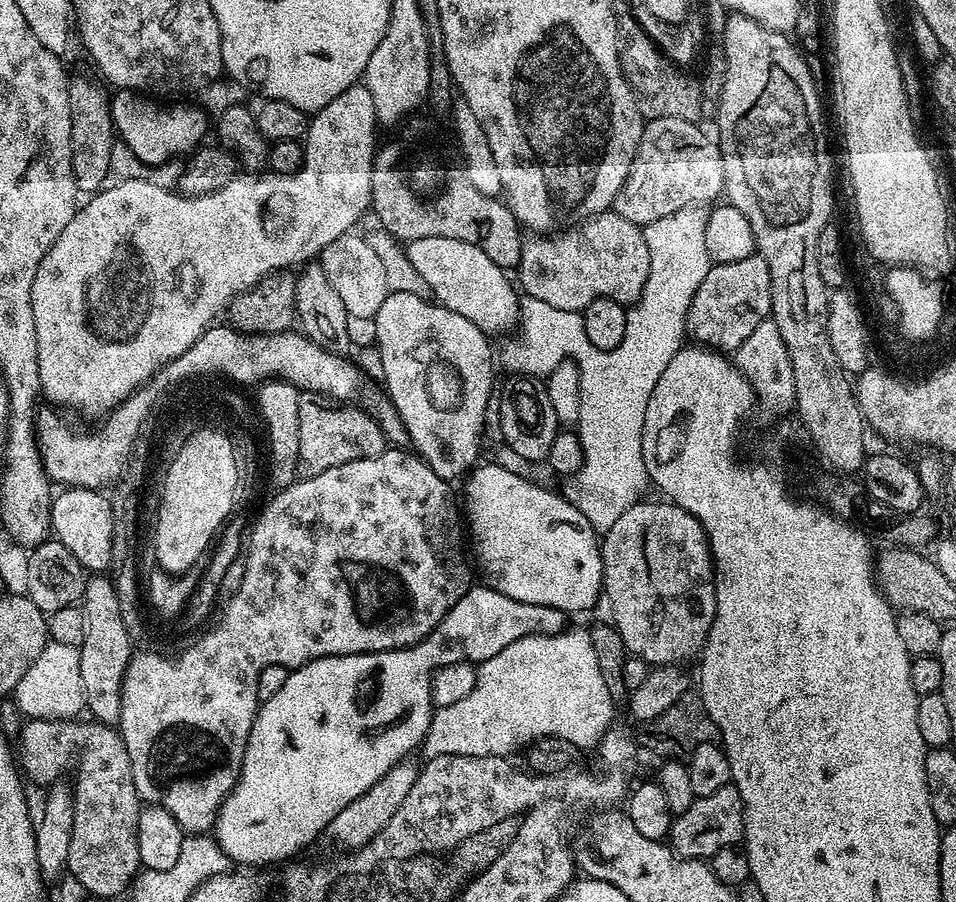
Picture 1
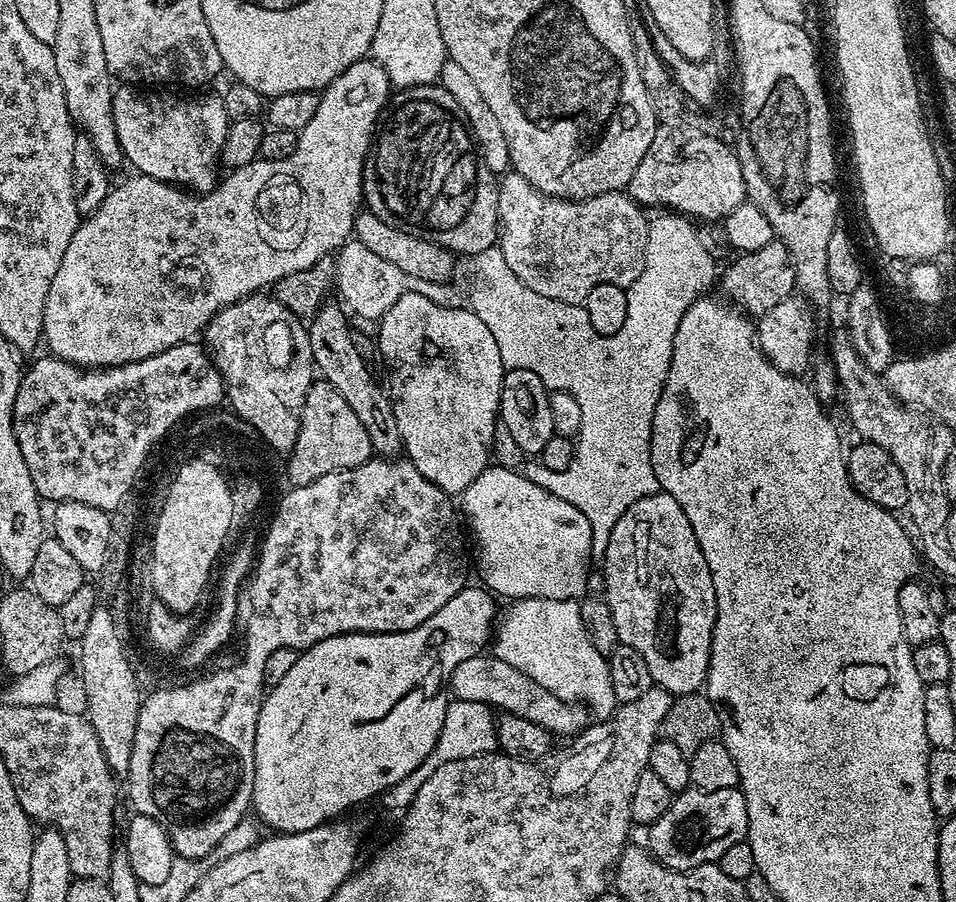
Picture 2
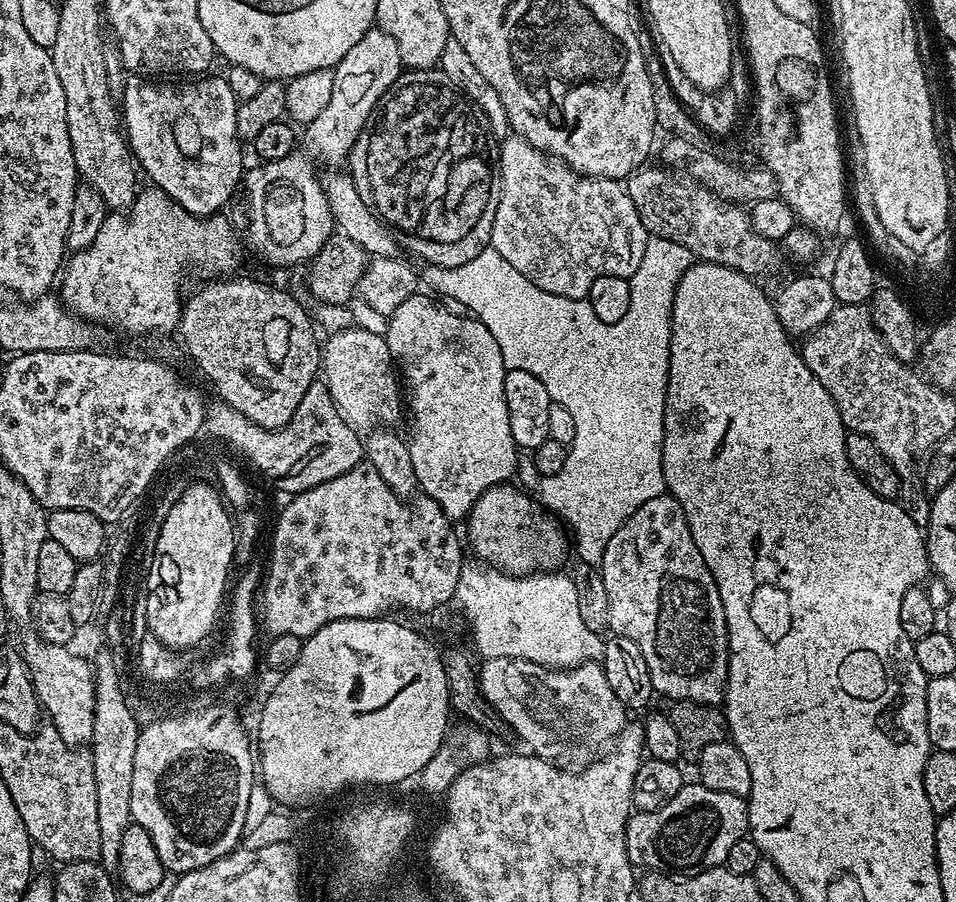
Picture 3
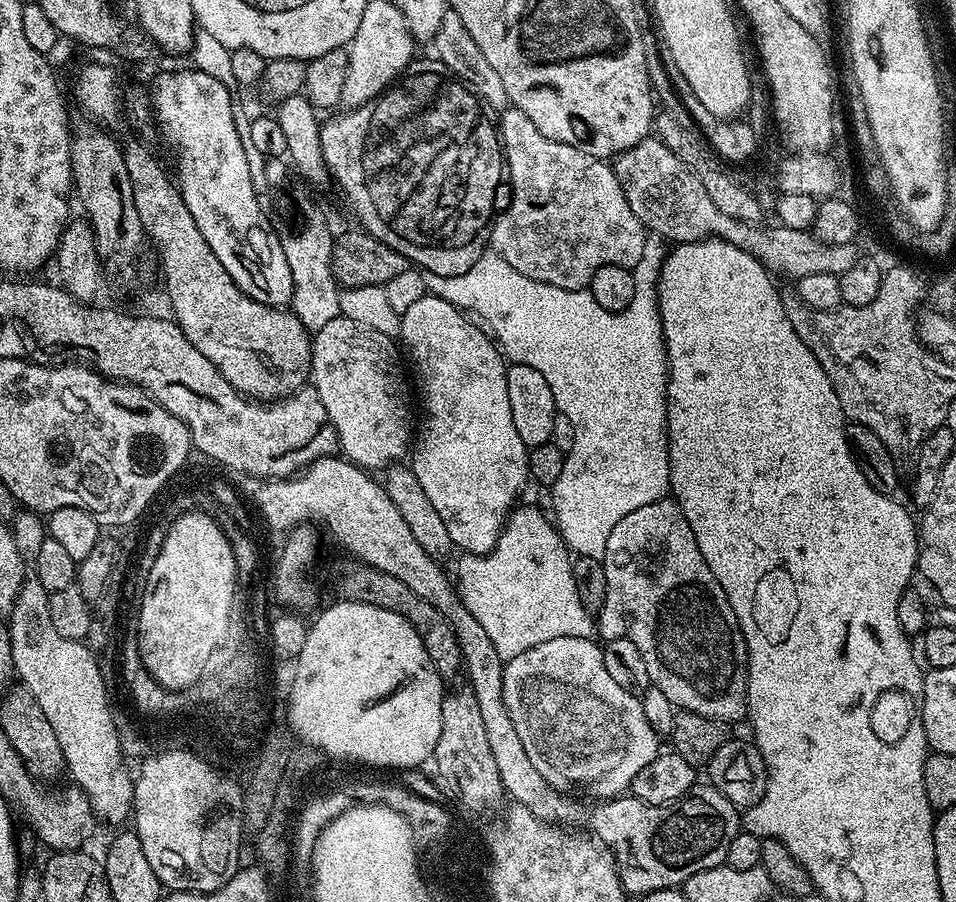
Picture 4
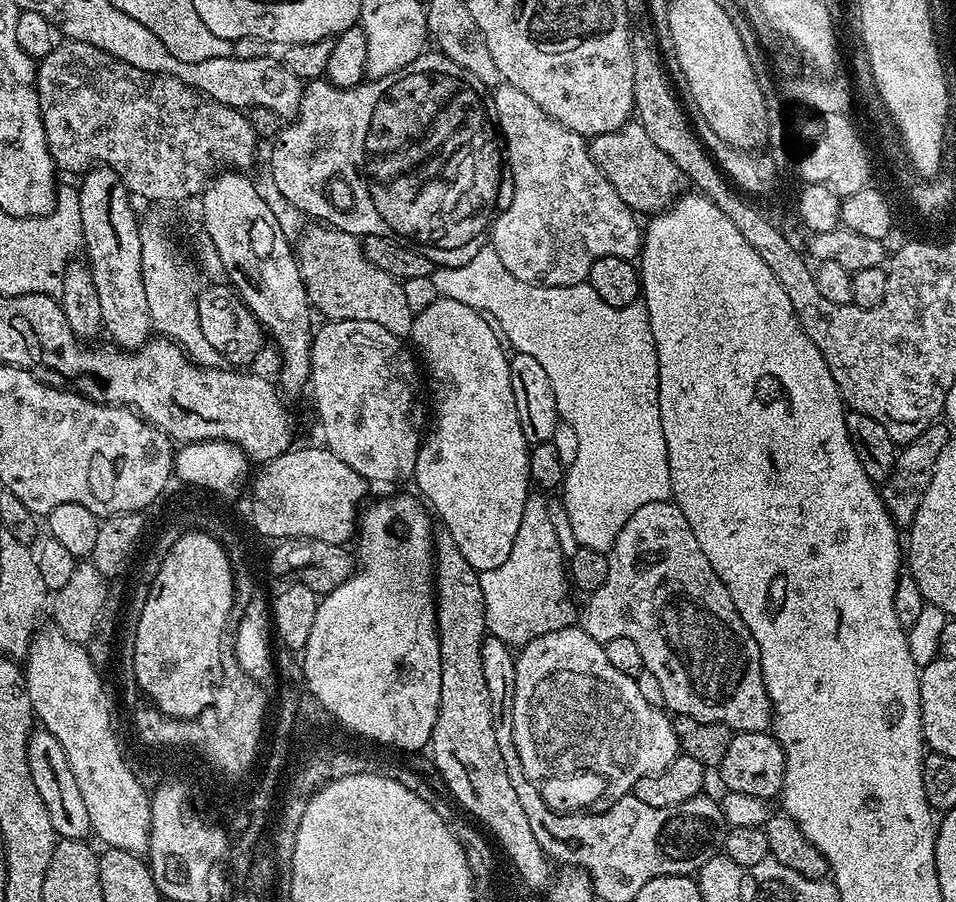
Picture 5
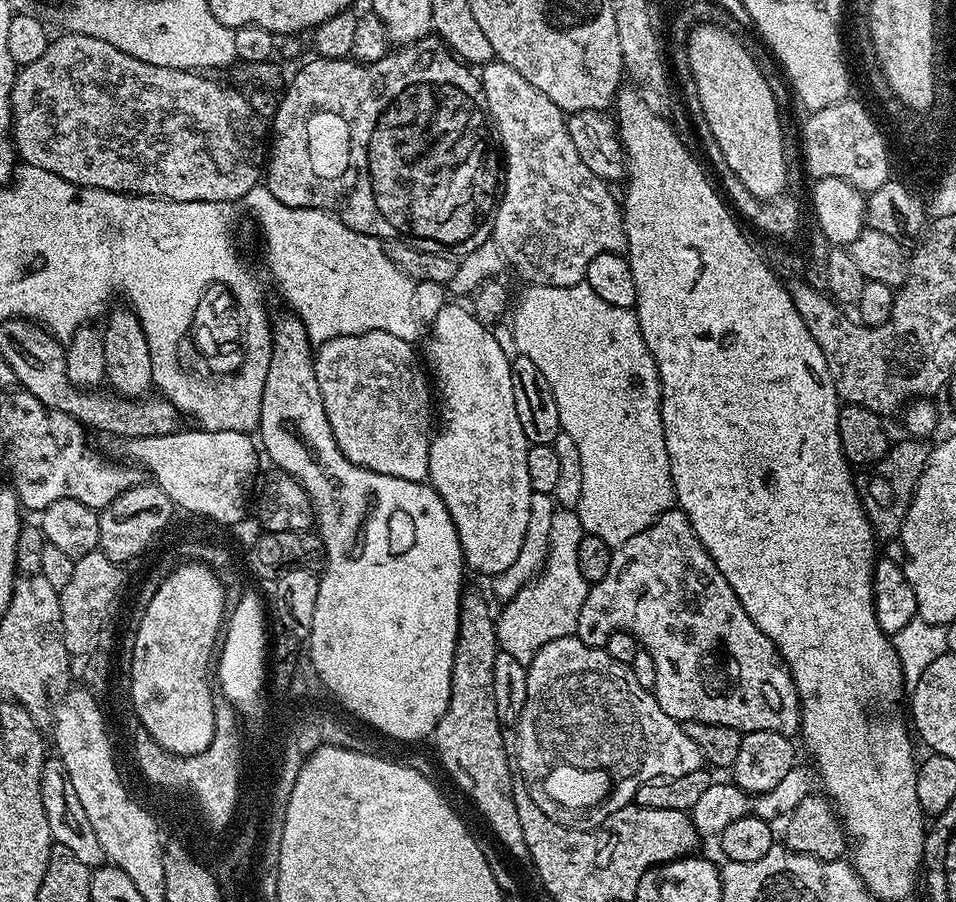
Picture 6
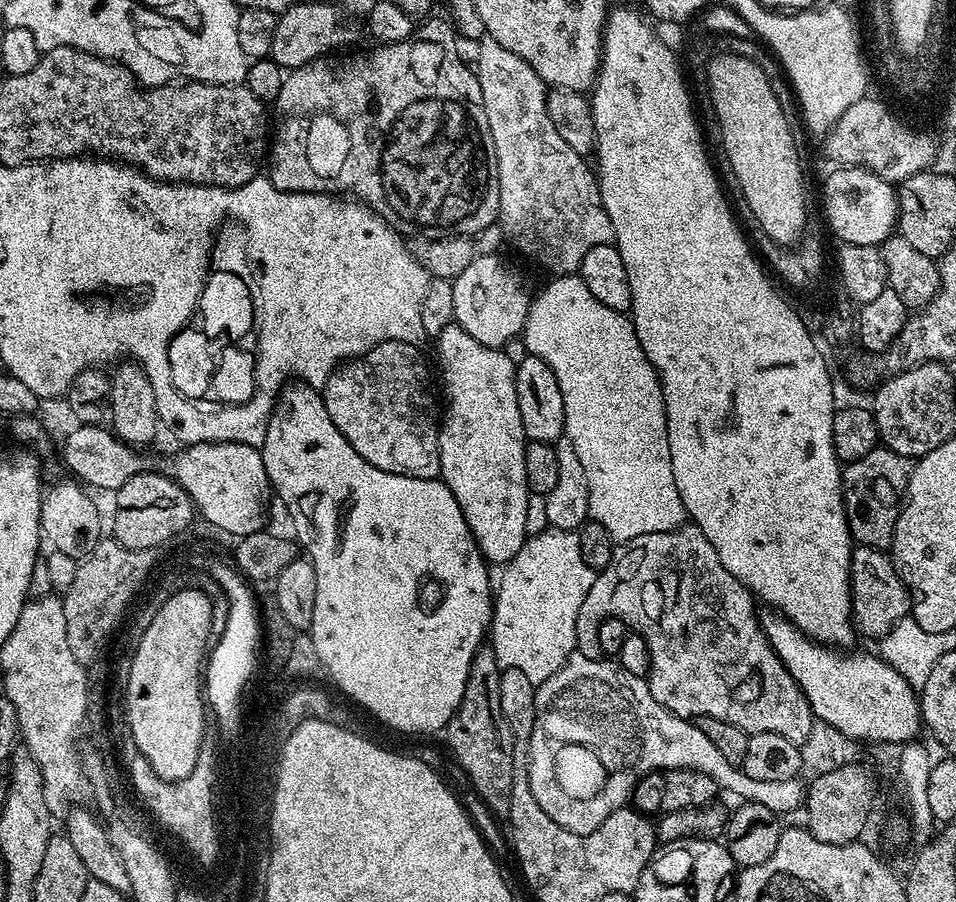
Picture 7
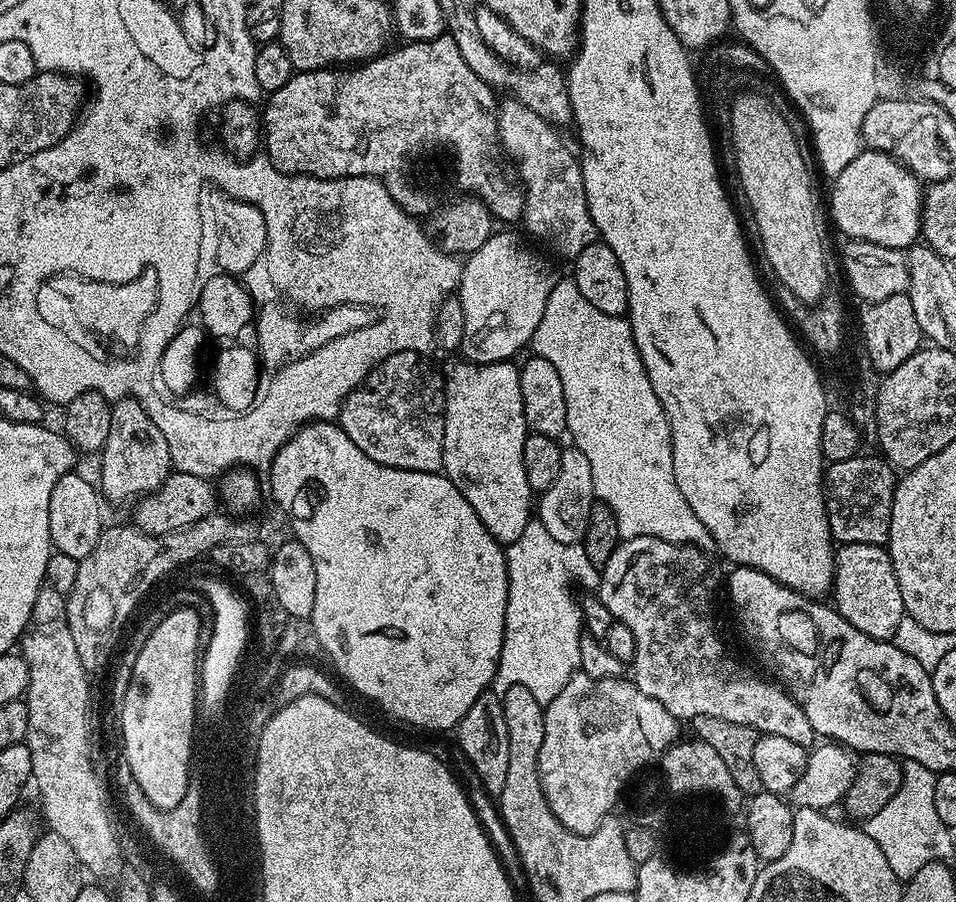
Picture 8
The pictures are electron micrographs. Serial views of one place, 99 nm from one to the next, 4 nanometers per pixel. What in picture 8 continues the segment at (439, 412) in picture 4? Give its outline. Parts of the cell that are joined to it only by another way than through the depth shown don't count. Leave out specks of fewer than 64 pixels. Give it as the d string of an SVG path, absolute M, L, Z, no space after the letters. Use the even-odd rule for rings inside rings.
M457 359L457 364L452 364L446 368L446 379L444 382L444 437L442 438L442 462L444 463L442 472L448 477L449 482L460 491L462 498L474 506L474 514L482 518L488 533L494 537L501 546L514 543L518 534L526 530L528 521L534 516L534 493L532 487L526 482L526 466L522 466L522 446L526 438L530 435L526 426L526 418L522 410L522 386L520 385L520 370L515 363L503 360L497 364L471 364L469 360Z

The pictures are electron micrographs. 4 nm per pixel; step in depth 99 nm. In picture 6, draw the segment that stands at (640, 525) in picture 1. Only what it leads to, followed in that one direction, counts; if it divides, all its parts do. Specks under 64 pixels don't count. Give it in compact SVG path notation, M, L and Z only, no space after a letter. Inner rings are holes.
M673 506L667 512L657 516L656 521L650 527L634 534L634 538L630 538L615 549L606 578L602 578L597 584L589 587L586 602L582 602L582 610L578 614L574 635L586 646L603 648L608 636L615 632L628 632L635 638L641 649L648 651L654 659L656 682L652 689L653 696L662 710L665 710L666 714L680 723L686 721L710 722L712 725L730 726L731 729L738 729L742 734L752 731L768 731L789 738L795 737L799 733L800 696L797 694L792 676L782 663L779 653L770 642L770 638L762 634L758 626L754 625L753 619L746 613L741 600L731 589L730 582L726 582L726 578L722 578L722 570L718 570L714 558L710 558L710 554L706 550L706 546L702 546L698 534L694 534L694 526L690 526L690 518L686 518L686 514L679 506Z

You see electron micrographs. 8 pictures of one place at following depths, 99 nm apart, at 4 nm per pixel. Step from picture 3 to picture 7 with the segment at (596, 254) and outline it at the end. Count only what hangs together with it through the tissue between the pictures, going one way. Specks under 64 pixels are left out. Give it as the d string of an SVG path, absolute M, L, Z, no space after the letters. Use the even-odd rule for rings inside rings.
M485 35L479 41L474 71L478 86L482 86L482 102L490 126L490 138L496 151L496 169L500 183L499 227L504 227L508 240L524 256L537 260L553 277L579 273L582 258L594 246L613 243L610 218L602 206L602 194L597 173L585 157L575 153L565 139L554 130L547 113L548 92L544 79L518 54L506 50L502 42Z

